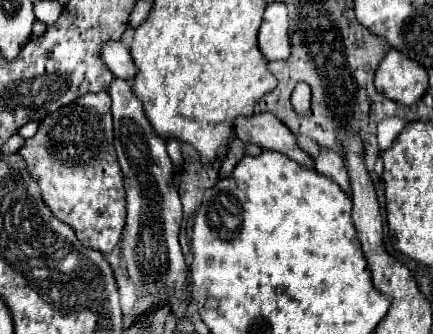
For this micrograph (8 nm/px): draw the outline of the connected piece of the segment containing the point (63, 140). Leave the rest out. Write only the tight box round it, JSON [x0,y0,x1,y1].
[18,91,126,253]

